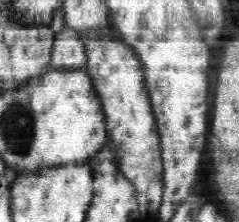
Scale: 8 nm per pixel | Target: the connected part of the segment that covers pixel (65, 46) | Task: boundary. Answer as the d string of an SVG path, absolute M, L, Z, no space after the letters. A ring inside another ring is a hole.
M69 28L55 33L52 52L53 61L49 61L52 69L58 72L88 71L88 52L84 39Z

